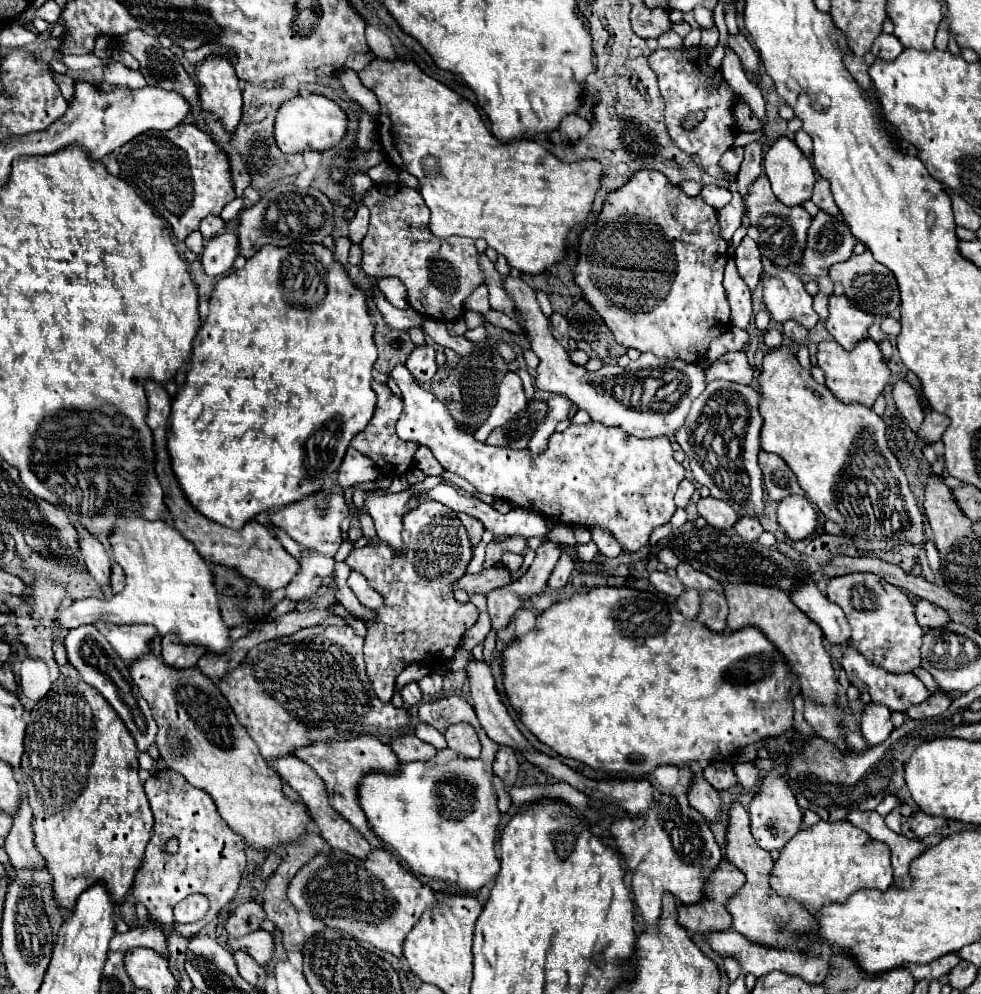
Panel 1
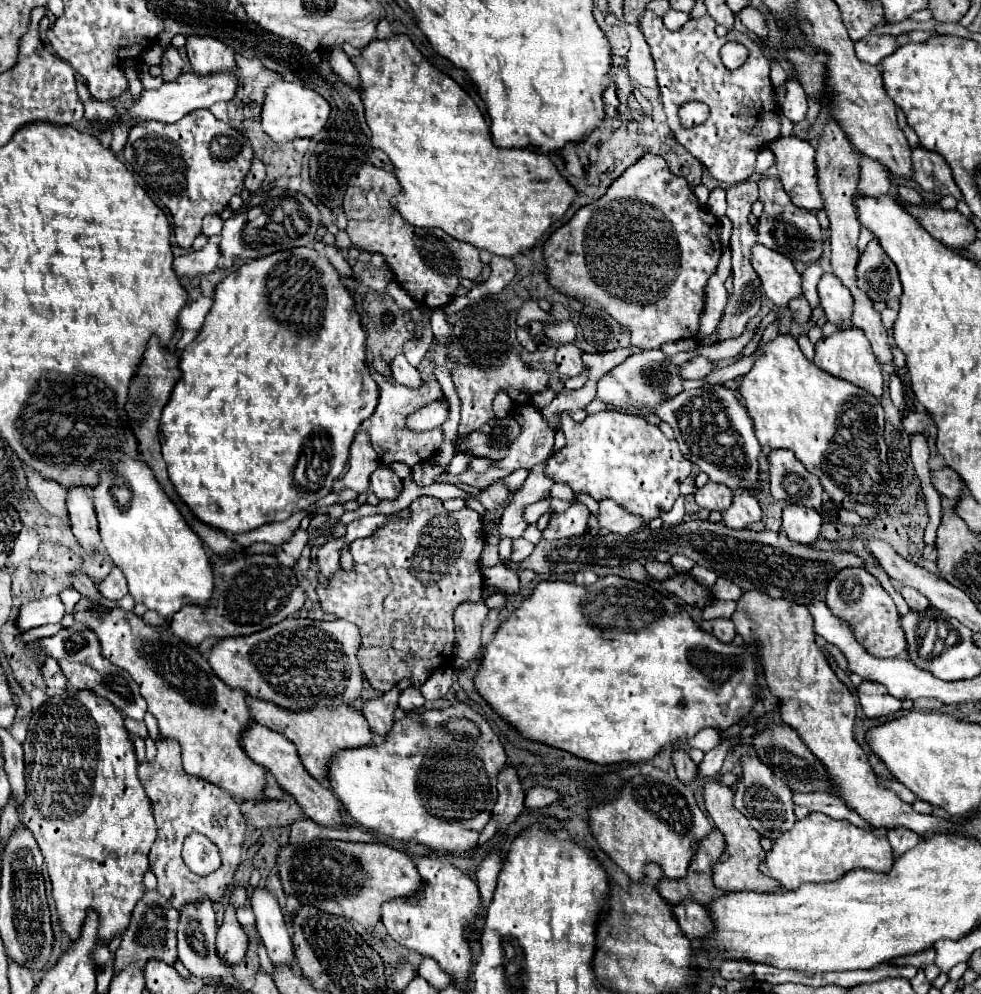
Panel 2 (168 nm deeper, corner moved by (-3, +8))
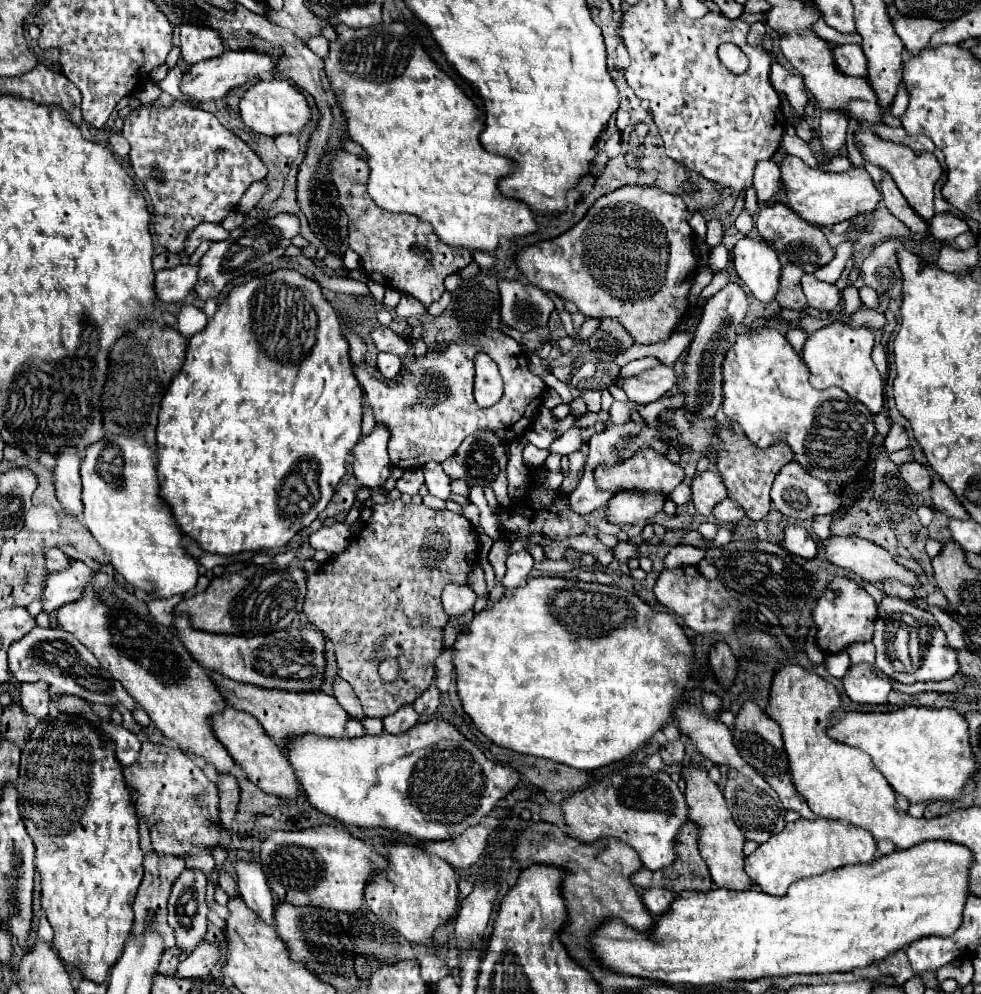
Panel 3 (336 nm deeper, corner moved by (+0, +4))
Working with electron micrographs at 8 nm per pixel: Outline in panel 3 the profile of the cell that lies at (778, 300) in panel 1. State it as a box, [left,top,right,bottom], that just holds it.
[734,237,782,303]

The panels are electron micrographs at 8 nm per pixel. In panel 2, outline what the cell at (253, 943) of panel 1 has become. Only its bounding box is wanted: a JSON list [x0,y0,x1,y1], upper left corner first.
[215,903,247,965]

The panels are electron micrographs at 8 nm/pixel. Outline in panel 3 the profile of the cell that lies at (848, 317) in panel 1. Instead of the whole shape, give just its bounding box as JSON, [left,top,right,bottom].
[802,275,840,313]

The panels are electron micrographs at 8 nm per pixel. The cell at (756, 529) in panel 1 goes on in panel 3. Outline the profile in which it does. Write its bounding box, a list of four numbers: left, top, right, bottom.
[714,499,746,523]

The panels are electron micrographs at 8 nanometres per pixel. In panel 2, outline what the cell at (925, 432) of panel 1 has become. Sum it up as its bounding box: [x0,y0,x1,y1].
[901,411,933,435]

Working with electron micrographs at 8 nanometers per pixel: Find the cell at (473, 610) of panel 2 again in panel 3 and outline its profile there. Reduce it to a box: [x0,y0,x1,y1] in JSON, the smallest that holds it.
[442,585,476,617]

